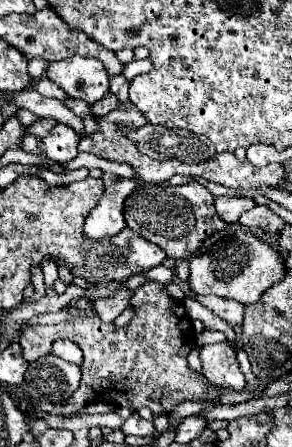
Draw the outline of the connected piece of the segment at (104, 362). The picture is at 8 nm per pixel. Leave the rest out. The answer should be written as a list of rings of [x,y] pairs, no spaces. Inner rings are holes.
[[[148,281],[134,291],[132,305],[136,307],[136,315],[122,329],[114,329],[112,323],[106,325],[94,317],[94,313],[88,311],[88,299],[82,297],[68,305],[72,313],[68,323],[36,325],[22,331],[20,347],[28,361],[50,353],[54,339],[70,339],[84,353],[84,363],[80,367],[82,381],[74,397],[70,397],[66,405],[42,405],[40,401],[34,401],[36,407],[52,415],[72,415],[86,403],[98,399],[110,401],[118,407],[150,407],[154,413],[166,415],[178,403],[186,399],[200,399],[206,393],[208,383],[188,369],[186,363],[190,349],[196,345],[196,331],[192,327],[192,319],[186,315],[184,303],[168,297],[162,283]]]

